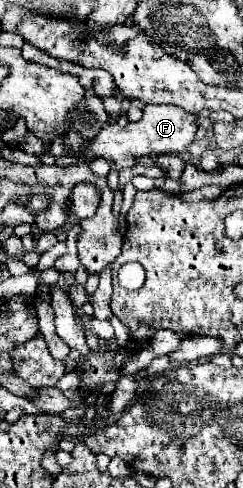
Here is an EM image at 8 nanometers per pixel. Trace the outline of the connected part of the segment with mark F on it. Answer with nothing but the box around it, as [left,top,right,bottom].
[65,106,197,172]

